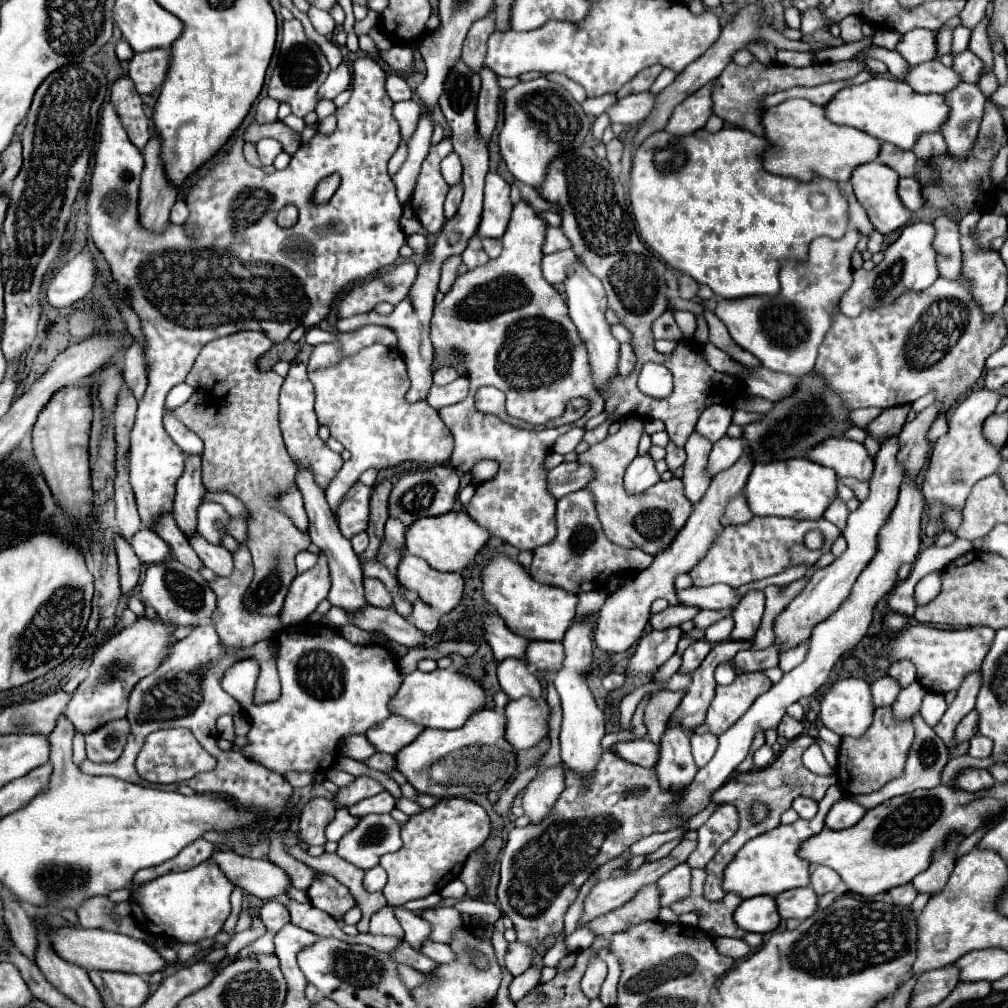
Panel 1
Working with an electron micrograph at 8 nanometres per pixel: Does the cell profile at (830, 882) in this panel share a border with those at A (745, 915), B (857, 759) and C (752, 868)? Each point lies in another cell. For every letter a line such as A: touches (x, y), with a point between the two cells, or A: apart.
A: apart
B: apart
C: touches (810, 875)

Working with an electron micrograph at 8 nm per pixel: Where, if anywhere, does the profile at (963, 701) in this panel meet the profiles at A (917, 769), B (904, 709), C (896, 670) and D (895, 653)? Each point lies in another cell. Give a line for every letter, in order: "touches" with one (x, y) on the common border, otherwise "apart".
A: touches (941, 739)
B: apart
C: apart
D: touches (964, 677)

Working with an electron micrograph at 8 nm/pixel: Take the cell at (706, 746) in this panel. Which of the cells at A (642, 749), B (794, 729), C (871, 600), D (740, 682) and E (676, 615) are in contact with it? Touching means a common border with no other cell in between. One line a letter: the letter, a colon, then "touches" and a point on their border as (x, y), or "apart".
A: apart
B: apart
C: touches (713, 754)
D: touches (705, 732)
E: apart

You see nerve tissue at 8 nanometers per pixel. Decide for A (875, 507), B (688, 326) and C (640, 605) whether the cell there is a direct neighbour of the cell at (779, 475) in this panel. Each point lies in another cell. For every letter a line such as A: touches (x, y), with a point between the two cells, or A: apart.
A: apart
B: apart
C: touches (748, 477)

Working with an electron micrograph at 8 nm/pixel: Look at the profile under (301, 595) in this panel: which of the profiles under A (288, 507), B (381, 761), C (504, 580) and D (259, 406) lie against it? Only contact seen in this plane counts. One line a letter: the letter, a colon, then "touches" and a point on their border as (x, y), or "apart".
A: apart
B: apart
C: apart
D: touches (286, 593)

